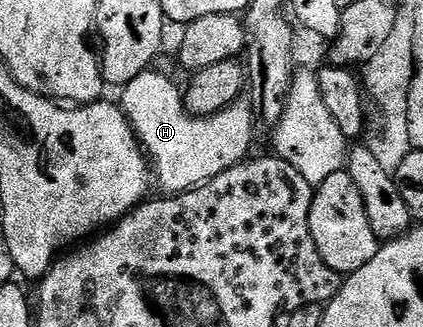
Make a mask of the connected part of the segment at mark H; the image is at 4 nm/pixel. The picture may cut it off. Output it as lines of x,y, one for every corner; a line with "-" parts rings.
157,68
139,72
135,80
120,87
119,105
133,128
150,163
151,174
166,195
186,194
196,186
210,182
219,172
235,168
250,157
253,134
257,132
253,97
244,93
218,114
199,118
185,107
184,97
173,90
161,90
161,74

